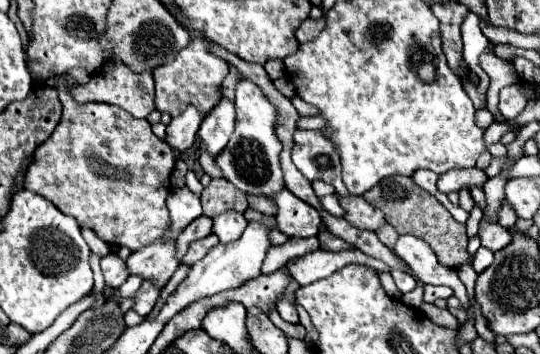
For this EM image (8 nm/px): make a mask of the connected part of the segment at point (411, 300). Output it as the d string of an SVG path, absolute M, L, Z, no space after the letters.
M417 284L415 290L411 290L409 294L403 294L403 302L411 308L419 308L423 302L423 284Z

